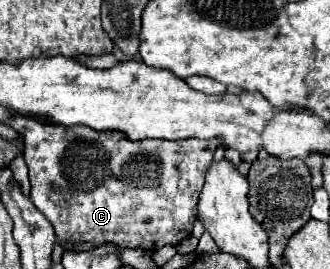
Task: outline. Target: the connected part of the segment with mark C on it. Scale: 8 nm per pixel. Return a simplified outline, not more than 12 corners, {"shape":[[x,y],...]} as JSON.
{"shape":[[33,121],[65,251],[191,235],[219,139]]}

